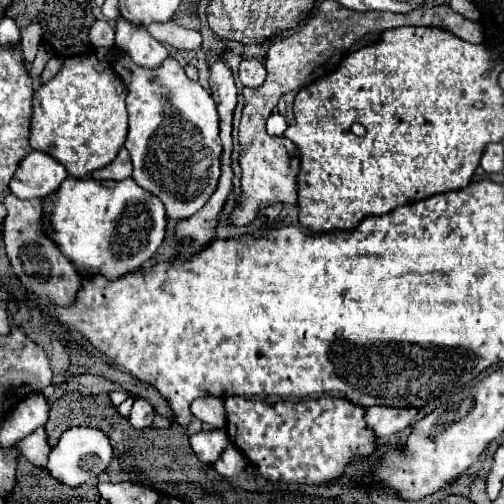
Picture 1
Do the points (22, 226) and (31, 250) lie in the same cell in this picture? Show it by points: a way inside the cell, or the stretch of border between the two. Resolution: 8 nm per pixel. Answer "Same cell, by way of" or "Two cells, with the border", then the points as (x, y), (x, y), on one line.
Same cell, by way of (28, 237)

